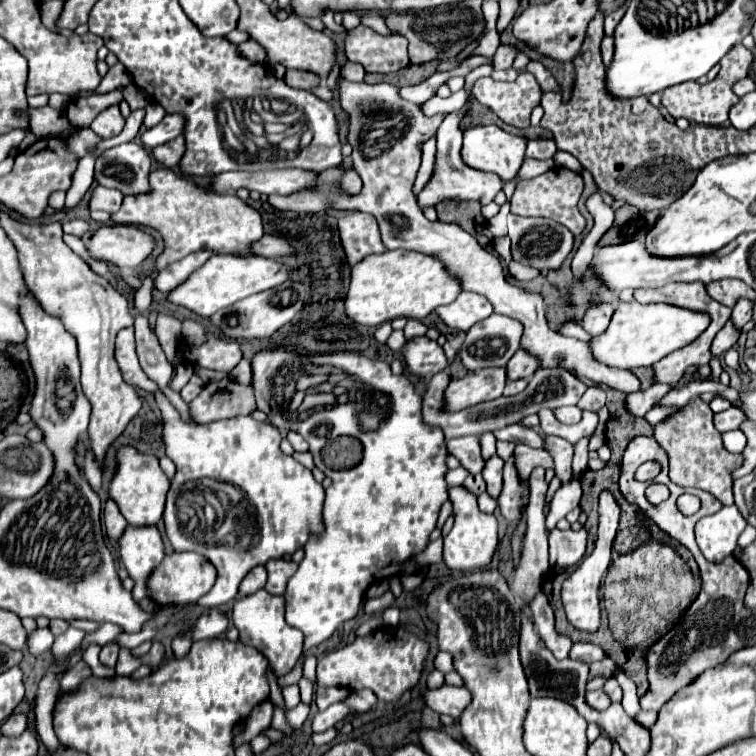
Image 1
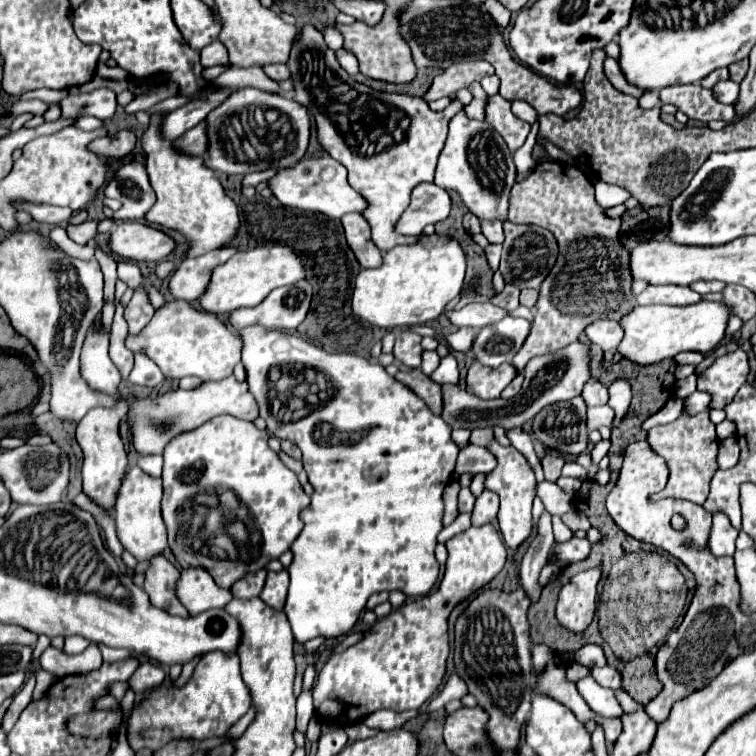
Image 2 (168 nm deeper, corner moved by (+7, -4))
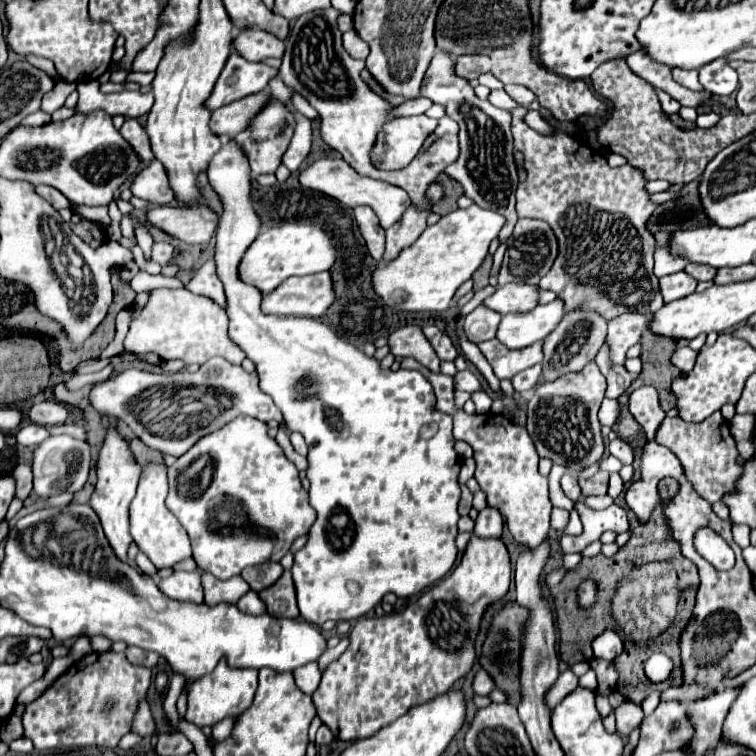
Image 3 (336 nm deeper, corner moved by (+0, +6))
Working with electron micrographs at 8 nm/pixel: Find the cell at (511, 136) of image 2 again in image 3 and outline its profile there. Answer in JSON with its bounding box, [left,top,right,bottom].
[513,107,663,319]

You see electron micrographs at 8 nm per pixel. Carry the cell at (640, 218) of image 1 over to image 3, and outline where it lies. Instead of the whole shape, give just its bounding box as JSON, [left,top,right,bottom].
[649,181,711,235]

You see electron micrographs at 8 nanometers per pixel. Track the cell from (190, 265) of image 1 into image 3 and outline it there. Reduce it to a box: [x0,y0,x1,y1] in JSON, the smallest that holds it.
[187,261,227,307]

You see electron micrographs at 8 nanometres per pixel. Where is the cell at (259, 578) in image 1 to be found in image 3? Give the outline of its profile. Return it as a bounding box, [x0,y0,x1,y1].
[241,563,283,591]

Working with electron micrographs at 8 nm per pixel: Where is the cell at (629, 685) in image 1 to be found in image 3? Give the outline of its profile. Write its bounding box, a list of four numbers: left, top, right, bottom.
[589,659,617,691]

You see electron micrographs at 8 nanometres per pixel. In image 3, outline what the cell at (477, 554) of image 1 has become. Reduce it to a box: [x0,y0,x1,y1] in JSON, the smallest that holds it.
[313,535,511,741]

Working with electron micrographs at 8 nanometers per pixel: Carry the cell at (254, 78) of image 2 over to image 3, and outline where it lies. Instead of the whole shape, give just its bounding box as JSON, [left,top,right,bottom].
[293,93,319,121]

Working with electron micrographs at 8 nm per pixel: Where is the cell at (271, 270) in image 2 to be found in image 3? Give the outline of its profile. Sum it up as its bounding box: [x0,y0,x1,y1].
[239,221,335,295]

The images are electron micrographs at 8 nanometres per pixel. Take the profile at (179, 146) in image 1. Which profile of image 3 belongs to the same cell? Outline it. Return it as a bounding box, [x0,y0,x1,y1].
[211,91,271,137]

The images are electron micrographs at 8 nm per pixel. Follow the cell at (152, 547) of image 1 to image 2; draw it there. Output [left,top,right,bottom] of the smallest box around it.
[144,553,188,617]

